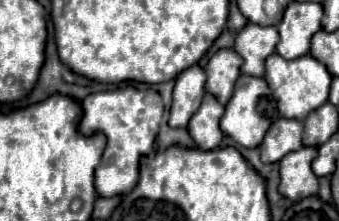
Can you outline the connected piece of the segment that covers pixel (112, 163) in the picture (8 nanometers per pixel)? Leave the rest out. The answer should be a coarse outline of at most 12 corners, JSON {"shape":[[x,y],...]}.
{"shape":[[124,86],[82,100],[84,134],[108,142],[98,196],[136,186],[164,104]]}

